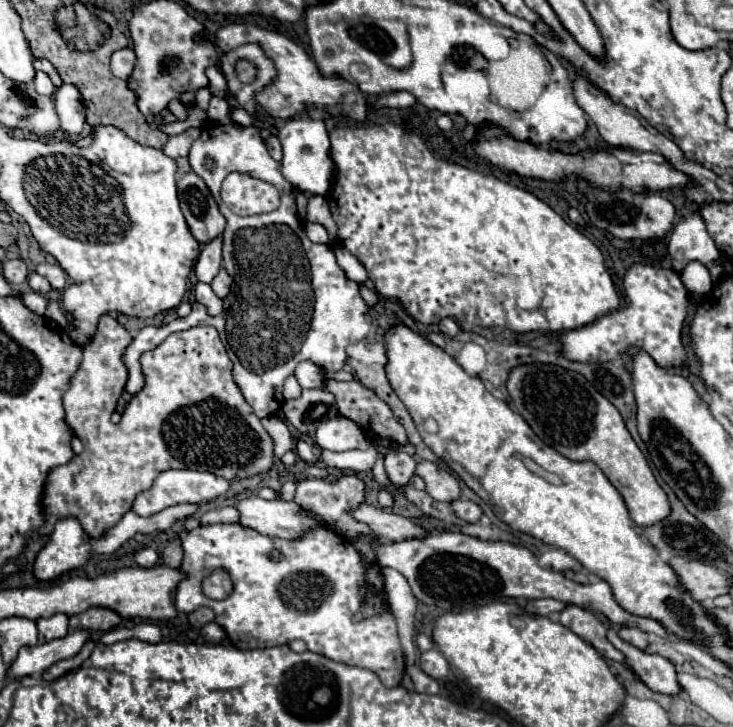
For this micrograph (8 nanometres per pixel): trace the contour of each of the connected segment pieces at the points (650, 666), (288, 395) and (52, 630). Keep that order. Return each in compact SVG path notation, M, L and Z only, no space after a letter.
M613 629L607 631L607 639L619 651L625 653L627 663L635 669L635 673L651 691L665 693L665 695L677 695L681 691L675 665L669 659L659 655L649 655L641 649L635 649L633 645L627 645L623 639L619 639L619 635Z
M291 375L287 381L285 381L285 391L283 391L283 397L285 399L295 399L295 397L299 397L301 395L301 385L297 383L297 379Z
M57 613L49 619L39 619L37 621L37 629L39 629L39 635L43 641L53 641L53 639L61 639L67 635L67 615L63 613Z

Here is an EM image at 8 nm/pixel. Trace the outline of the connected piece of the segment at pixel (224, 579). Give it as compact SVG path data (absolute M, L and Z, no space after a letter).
M213 569L201 581L201 589L209 599L227 599L233 591L233 581L225 569Z

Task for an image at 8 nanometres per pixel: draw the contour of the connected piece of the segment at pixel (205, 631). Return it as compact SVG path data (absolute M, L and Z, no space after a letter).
M207 623L203 629L201 629L201 635L203 635L203 639L205 641L209 641L209 643L221 643L223 639L225 639L225 633L223 633L223 629L217 625L217 623Z

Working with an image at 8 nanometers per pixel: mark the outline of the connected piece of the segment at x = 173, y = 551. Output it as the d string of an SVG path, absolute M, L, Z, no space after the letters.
M175 537L167 543L167 547L163 551L163 565L179 567L181 561L183 561L183 547L181 547L181 539Z

